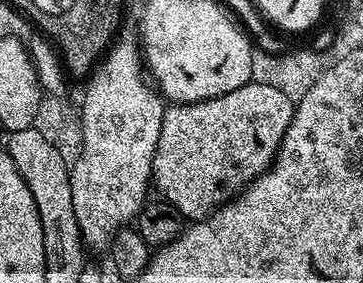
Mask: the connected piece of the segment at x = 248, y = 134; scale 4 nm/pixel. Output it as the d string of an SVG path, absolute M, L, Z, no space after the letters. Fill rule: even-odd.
M253 81L246 82L233 92L225 92L225 96L168 105L163 112L161 136L157 140L157 152L151 165L154 189L163 193L160 194L162 201L177 208L184 220L207 218L271 167L294 115L295 102L289 96L272 85Z

